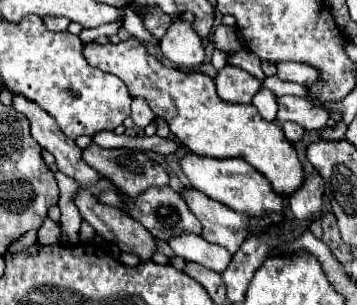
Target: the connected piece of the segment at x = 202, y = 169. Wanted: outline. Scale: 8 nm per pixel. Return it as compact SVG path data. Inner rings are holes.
M187 154L181 158L181 168L193 188L201 190L209 198L225 204L227 208L231 208L235 212L243 212L253 218L261 218L265 214L273 214L273 212L283 214L283 208L285 208L283 196L275 194L275 190L271 188L271 182L261 172L257 172L251 164L247 164L243 158L219 160L219 158Z

